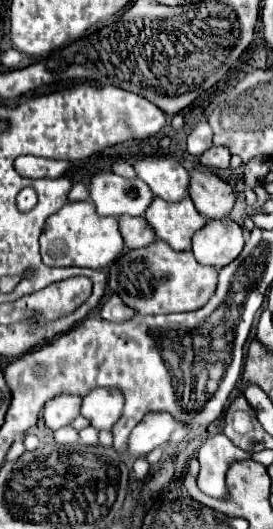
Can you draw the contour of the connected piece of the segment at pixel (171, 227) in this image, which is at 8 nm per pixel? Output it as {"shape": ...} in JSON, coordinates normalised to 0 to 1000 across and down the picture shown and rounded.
{"shape":[[[571,372],[535,399],[535,418],[637,474],[696,474],[711,440],[755,425],[755,410],[711,395],[696,376],[615,384]]]}

